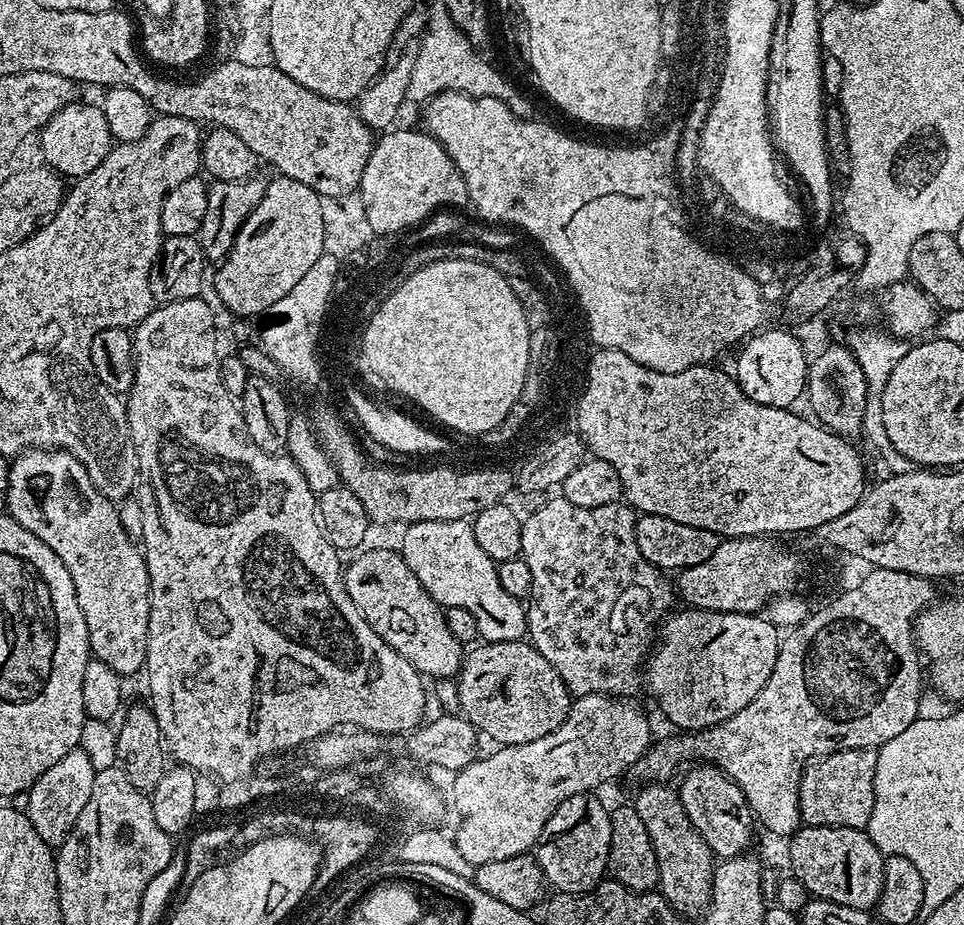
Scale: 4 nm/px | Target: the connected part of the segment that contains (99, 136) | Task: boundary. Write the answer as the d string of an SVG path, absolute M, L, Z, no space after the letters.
M73 102L58 110L44 125L40 136L40 148L44 151L47 167L60 173L61 177L79 178L90 174L102 158L114 147L110 126L106 126L103 107Z

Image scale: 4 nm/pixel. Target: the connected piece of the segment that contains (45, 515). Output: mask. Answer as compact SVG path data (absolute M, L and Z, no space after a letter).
M26 448L11 461L11 465L7 515L11 516L13 520L17 520L26 530L30 530L30 534L34 534L42 542L46 542L46 546L50 546L50 550L54 550L54 554L58 554L58 558L62 558L66 570L70 570L70 578L74 582L78 606L82 606L82 618L86 618L88 647L91 655L95 659L106 662L106 666L110 666L110 670L117 672L121 678L129 678L128 676L134 675L139 668L141 671L146 665L146 642L148 641L150 610L152 609L152 603L150 602L150 578L148 577L148 567L144 561L143 551L138 547L137 541L132 540L123 528L119 518L119 507L113 501L106 499L96 489L94 482L90 482L90 474L86 474L86 466L82 462L78 462L78 458L74 458L74 454L64 452L60 448Z

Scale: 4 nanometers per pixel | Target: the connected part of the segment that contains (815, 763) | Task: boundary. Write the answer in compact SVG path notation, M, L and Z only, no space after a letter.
M875 748L842 750L812 761L800 783L800 819L805 825L867 829L874 810Z

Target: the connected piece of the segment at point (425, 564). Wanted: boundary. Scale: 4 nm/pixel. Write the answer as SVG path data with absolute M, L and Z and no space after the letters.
M468 520L418 522L407 525L403 532L398 551L441 608L462 606L462 610L470 610L470 614L478 618L480 640L489 644L525 639L528 626L525 605L514 598L514 594L502 590L497 561L490 559L486 550L478 546L478 538L474 538Z

